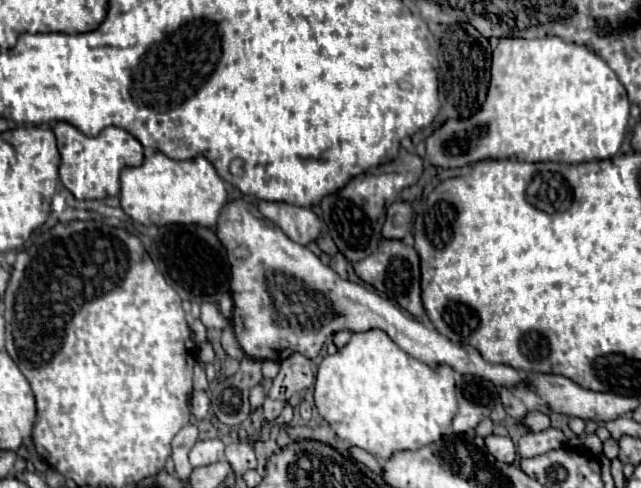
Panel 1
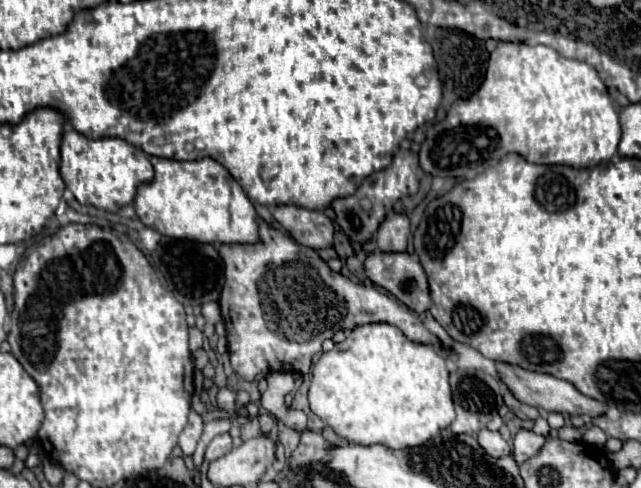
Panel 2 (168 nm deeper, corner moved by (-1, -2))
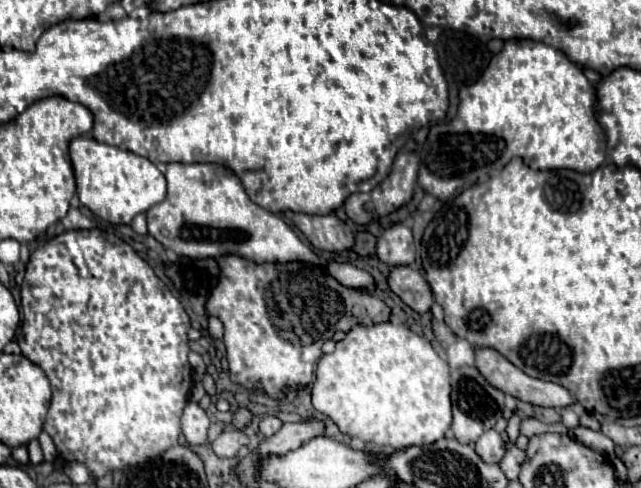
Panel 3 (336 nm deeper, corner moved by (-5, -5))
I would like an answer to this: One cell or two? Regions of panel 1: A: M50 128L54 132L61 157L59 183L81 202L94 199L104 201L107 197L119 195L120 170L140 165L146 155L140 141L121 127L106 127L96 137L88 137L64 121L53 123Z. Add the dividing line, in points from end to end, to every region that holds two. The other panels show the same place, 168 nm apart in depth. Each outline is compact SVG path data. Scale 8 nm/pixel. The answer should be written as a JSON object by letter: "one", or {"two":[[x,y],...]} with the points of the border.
{"A":"one"}

